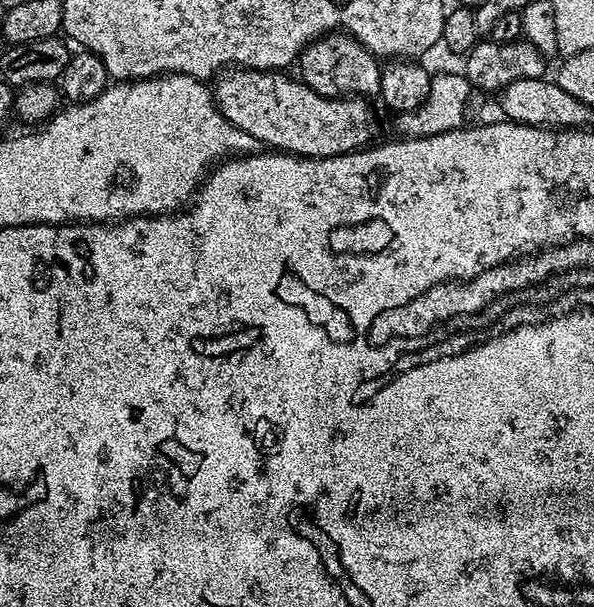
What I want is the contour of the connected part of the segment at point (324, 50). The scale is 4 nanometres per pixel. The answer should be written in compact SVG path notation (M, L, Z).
M331 32L311 42L303 50L296 66L302 69L300 81L325 98L374 96L380 88L382 66L379 59L363 42L345 32Z

